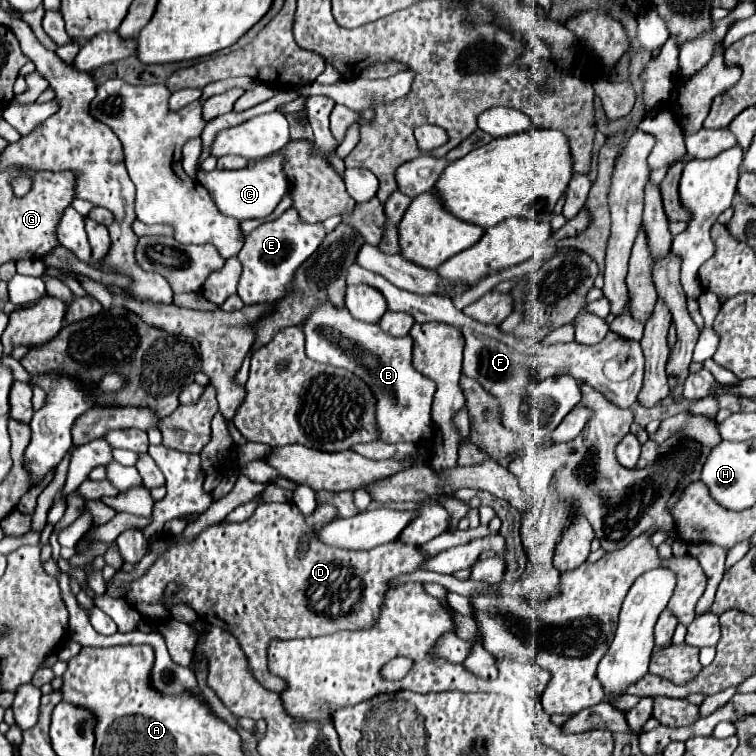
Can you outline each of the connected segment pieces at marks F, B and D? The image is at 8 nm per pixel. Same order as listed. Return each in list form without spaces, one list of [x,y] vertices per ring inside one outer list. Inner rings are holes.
[[[350,265],[346,285],[360,285],[360,283],[372,285],[374,289],[378,289],[384,295],[384,299],[388,301],[390,311],[408,313],[418,323],[442,321],[442,323],[450,323],[450,325],[458,327],[466,337],[462,373],[466,377],[476,379],[494,397],[508,395],[512,389],[526,385],[534,377],[546,379],[546,377],[568,373],[568,375],[592,385],[594,389],[602,391],[608,397],[608,401],[612,401],[614,405],[630,407],[634,401],[638,401],[638,393],[642,389],[642,373],[644,373],[644,355],[642,355],[642,347],[638,341],[624,339],[618,333],[608,331],[604,341],[600,341],[600,345],[580,345],[580,343],[572,341],[572,343],[556,343],[556,345],[546,347],[540,341],[516,339],[514,335],[500,333],[498,327],[480,325],[480,323],[472,321],[462,311],[454,309],[454,305],[448,297],[408,293],[408,291],[398,289],[396,285],[388,283],[384,277],[372,273],[372,271],[366,271],[358,265]]]
[[[324,301],[316,307],[308,321],[302,323],[306,355],[312,361],[348,369],[372,389],[376,397],[376,429],[384,443],[428,443],[436,439],[436,423],[432,421],[432,399],[436,383],[412,365],[410,337],[390,337],[374,323],[362,323],[350,317],[344,307]]]
[[[292,501],[286,503],[260,503],[250,519],[242,523],[218,523],[208,527],[196,541],[186,545],[172,545],[150,569],[144,577],[134,581],[126,593],[126,601],[136,605],[138,599],[150,605],[162,605],[170,609],[174,603],[186,601],[200,617],[206,617],[206,601],[214,603],[214,613],[218,619],[226,621],[228,629],[238,641],[242,651],[250,661],[250,669],[254,677],[270,691],[280,693],[284,689],[284,681],[268,673],[266,667],[266,649],[272,639],[298,639],[298,637],[320,637],[330,635],[340,629],[364,629],[374,625],[380,613],[384,591],[392,577],[402,575],[406,571],[416,571],[426,555],[412,545],[402,543],[386,543],[374,547],[370,551],[346,551],[320,543],[316,539],[316,531],[336,517],[336,509],[330,505],[318,507],[310,517],[304,517]],[[310,531],[312,543],[304,557],[298,557],[296,547],[298,539]],[[170,581],[182,585],[174,597],[168,597],[164,603],[164,589]]]

